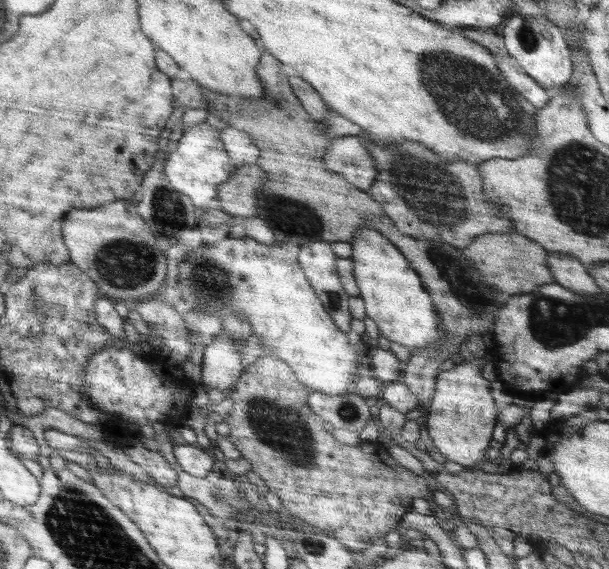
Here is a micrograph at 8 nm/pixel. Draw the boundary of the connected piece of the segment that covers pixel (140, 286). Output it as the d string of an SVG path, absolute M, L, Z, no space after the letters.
M115 200L95 210L75 210L63 224L70 262L95 281L103 296L116 302L134 304L161 292L159 286L167 274L167 257L137 212L129 200Z

